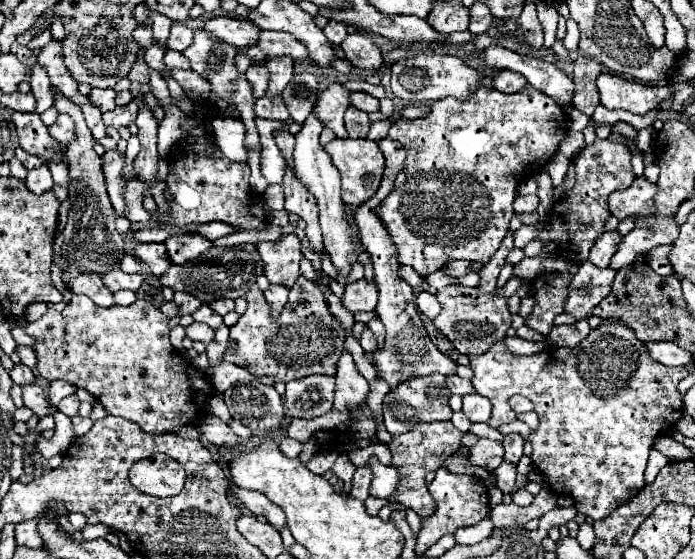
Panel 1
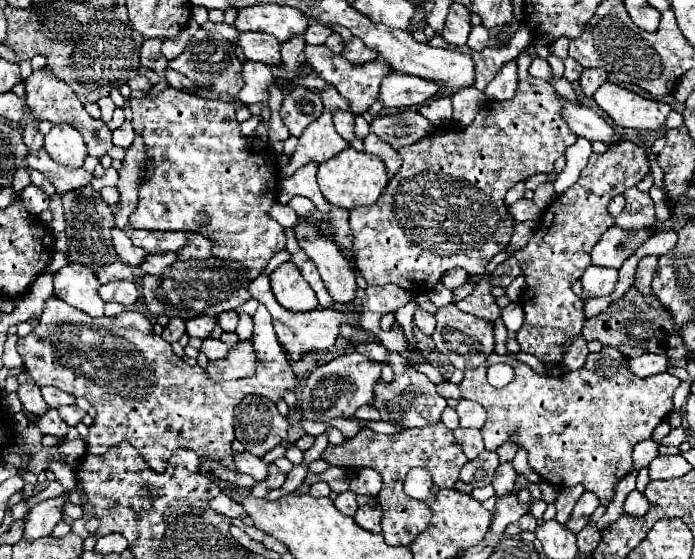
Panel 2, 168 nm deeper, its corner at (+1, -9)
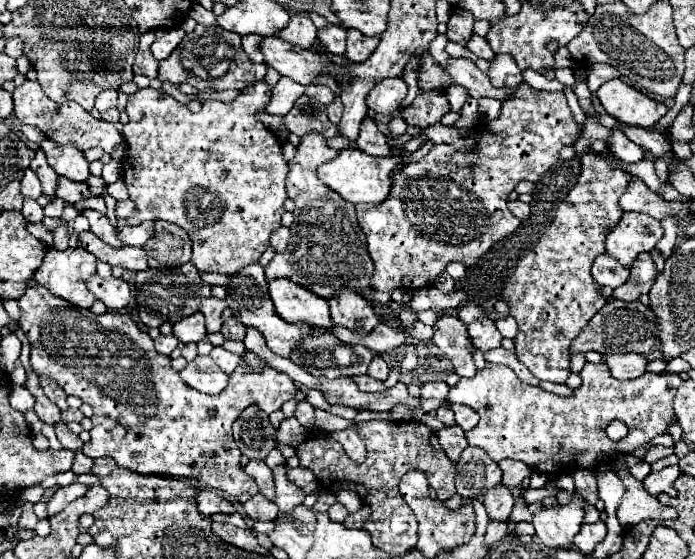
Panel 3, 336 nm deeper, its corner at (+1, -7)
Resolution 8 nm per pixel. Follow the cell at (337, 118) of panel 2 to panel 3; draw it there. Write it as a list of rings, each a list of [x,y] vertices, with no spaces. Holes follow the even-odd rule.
[[[335,98],[329,106],[327,106],[327,116],[333,124],[339,124],[341,120],[341,114],[343,114],[343,102],[339,98]]]

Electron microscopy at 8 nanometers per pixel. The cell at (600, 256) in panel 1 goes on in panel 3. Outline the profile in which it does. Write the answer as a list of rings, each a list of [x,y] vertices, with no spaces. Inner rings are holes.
[[[625,212],[621,222],[607,236],[607,254],[631,268],[633,260],[641,252],[651,252],[661,238],[663,226],[659,220],[637,212]]]

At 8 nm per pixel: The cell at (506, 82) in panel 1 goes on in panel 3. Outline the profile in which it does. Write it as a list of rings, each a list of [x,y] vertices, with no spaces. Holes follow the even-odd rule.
[[[497,54],[491,60],[487,76],[489,76],[491,84],[497,86],[497,88],[501,88],[501,86],[513,86],[513,88],[517,88],[523,82],[521,70],[517,68],[517,64],[513,62],[513,58],[509,54]]]

